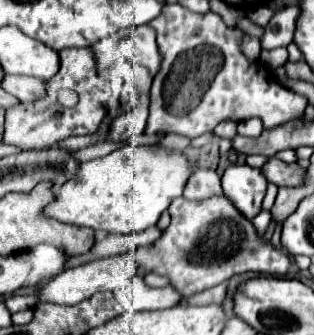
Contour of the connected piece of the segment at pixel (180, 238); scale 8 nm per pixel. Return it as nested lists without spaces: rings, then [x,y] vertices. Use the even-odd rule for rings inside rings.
[[[226,196],[208,198],[202,202],[190,202],[184,198],[176,198],[168,208],[172,222],[164,230],[158,242],[138,248],[134,252],[136,260],[148,270],[156,274],[164,274],[170,278],[170,284],[182,292],[184,298],[212,288],[234,274],[242,272],[268,272],[284,276],[290,268],[290,260],[272,248],[272,244],[264,244],[256,234],[252,222],[248,222]]]

